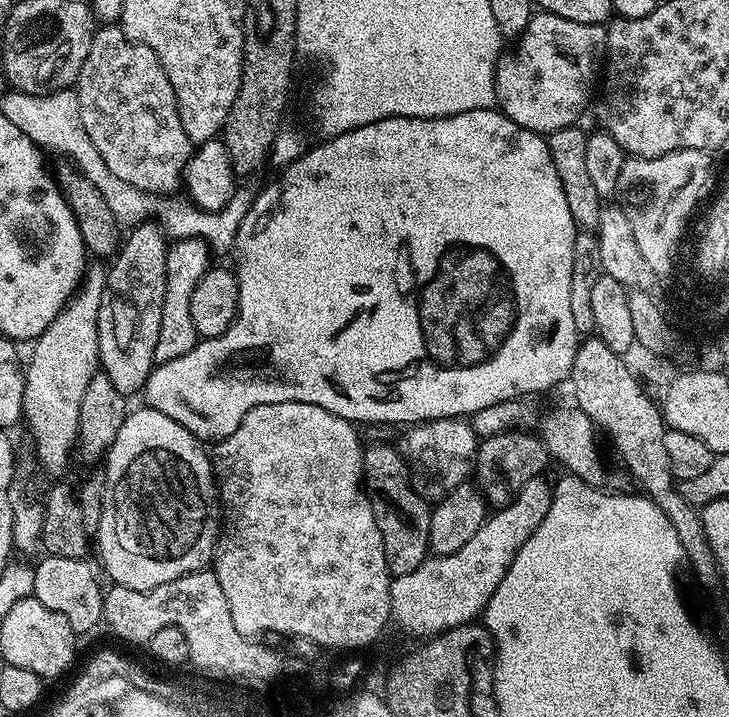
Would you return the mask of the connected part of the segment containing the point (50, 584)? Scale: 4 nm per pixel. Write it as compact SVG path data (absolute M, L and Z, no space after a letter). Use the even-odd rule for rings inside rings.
M45 555L43 559L41 564L35 565L32 595L38 598L38 602L42 602L42 606L55 610L57 614L62 614L62 618L70 622L73 632L83 634L83 632L94 631L99 626L100 619L106 615L105 589L100 588L101 577L98 572L98 577L96 577L96 572L88 565L87 559L58 558L50 555Z

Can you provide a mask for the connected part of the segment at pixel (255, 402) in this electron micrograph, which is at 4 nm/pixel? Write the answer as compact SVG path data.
M475 108L466 110L462 114L443 116L442 118L406 118L395 116L378 122L370 122L366 126L358 126L349 132L343 132L337 136L329 136L321 139L321 144L309 147L287 168L279 173L273 184L268 184L259 193L255 193L250 210L246 218L242 218L242 226L238 226L236 241L230 253L231 259L236 259L234 271L238 282L238 302L236 303L236 317L225 332L217 336L201 339L190 350L190 354L182 354L182 358L174 358L174 362L156 364L144 384L142 391L147 407L166 414L166 418L174 418L190 434L194 434L201 442L219 442L230 438L234 430L259 404L273 404L274 402L306 402L314 406L322 406L322 410L330 410L330 414L338 414L338 418L346 418L357 426L363 424L423 424L429 420L445 420L451 416L457 418L467 417L478 410L486 410L486 406L494 406L498 402L515 400L517 398L529 398L535 392L544 392L555 384L565 383L569 379L572 362L575 358L578 345L578 333L574 326L574 314L570 310L570 266L574 254L574 238L577 234L577 226L570 214L570 206L566 206L566 193L562 191L562 182L558 178L558 170L554 170L554 162L550 162L550 150L547 139L541 133L531 132L522 126L518 126L505 112L491 108Z

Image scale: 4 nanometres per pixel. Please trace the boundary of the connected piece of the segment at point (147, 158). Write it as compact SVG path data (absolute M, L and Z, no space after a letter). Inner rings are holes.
M118 26L97 27L74 91L82 110L82 126L86 126L86 134L90 134L90 142L94 142L98 154L102 154L102 162L110 166L110 174L153 194L172 194L176 187L181 187L184 167L192 156L194 145L176 109L174 86L170 86L170 78L166 78L158 54L154 54L150 46L126 38Z

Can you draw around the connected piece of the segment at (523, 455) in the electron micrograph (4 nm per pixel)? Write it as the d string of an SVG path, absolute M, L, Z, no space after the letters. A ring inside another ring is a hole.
M524 431L503 432L485 436L479 441L474 461L474 483L483 492L485 501L497 509L507 506L519 494L522 486L526 486L526 482L541 475L545 471L543 468L550 464L548 451L539 435L532 433L531 436Z

